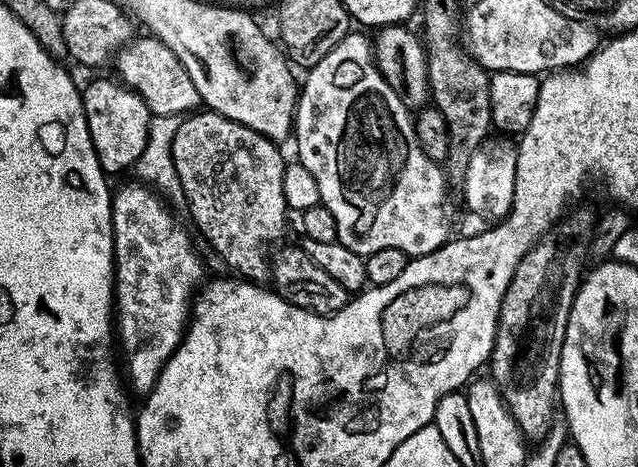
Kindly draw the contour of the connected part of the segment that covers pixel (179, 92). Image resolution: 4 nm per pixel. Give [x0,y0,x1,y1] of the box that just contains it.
[112,34,200,117]

